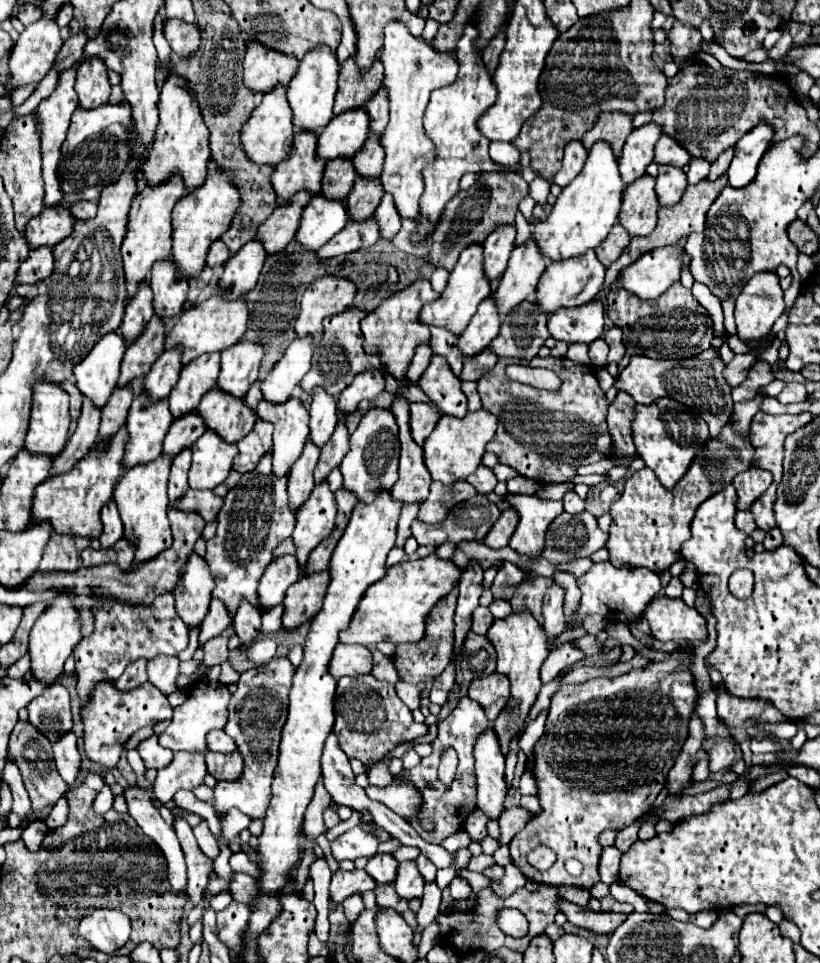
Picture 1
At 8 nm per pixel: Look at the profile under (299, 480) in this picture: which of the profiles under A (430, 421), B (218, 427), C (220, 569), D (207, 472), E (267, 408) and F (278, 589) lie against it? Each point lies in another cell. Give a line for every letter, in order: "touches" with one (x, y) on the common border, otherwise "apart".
A: apart
B: apart
C: touches (288, 496)
D: apart
E: touches (298, 458)
F: apart

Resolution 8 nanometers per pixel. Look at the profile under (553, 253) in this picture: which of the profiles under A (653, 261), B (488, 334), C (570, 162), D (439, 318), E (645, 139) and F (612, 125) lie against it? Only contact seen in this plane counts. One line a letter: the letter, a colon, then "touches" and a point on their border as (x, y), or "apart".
A: apart
B: apart
C: touches (579, 171)
D: apart
E: touches (620, 174)
F: touches (609, 146)

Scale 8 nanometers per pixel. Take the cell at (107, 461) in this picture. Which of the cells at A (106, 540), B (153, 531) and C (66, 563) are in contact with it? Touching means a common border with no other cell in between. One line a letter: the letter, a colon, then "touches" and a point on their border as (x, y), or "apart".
A: touches (100, 517)
B: touches (116, 483)
C: touches (65, 534)

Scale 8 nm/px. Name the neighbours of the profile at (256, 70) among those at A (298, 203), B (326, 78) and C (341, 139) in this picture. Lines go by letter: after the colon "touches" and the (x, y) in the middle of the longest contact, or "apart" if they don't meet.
A: apart
B: touches (294, 74)
C: apart

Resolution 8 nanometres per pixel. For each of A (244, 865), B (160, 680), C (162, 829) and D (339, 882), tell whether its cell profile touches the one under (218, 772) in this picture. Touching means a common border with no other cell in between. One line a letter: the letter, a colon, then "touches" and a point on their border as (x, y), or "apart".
A: apart
B: apart
C: apart
D: apart

